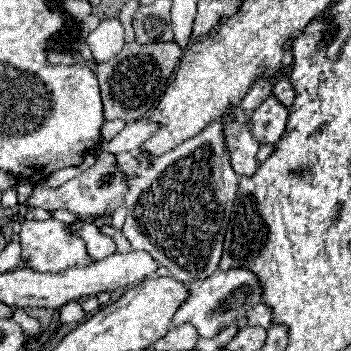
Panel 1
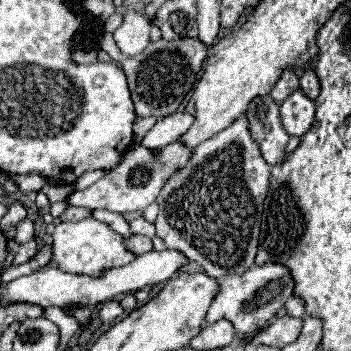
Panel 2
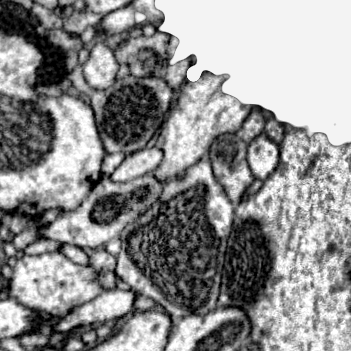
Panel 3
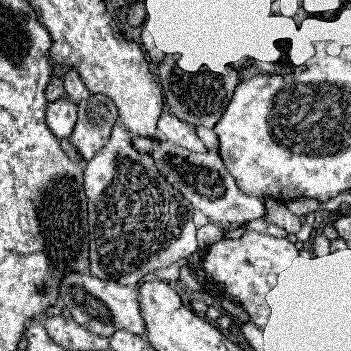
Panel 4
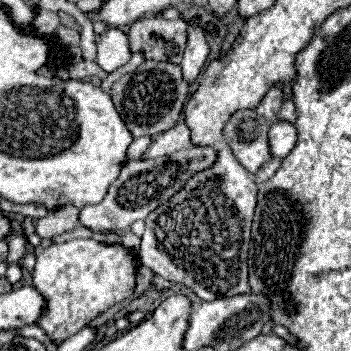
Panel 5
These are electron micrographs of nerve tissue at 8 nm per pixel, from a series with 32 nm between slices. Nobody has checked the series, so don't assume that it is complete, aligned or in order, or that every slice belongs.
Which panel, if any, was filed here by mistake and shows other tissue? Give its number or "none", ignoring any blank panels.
none

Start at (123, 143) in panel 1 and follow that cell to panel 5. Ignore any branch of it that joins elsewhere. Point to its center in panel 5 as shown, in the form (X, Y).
(179, 136)

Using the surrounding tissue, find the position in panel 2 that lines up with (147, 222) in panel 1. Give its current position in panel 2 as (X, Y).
(180, 217)

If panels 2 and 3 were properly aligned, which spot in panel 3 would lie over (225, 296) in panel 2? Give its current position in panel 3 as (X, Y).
(184, 335)

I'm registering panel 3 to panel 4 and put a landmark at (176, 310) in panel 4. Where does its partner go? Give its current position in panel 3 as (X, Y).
(128, 338)

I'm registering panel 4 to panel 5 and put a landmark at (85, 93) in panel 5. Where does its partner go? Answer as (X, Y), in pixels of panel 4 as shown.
(261, 86)

